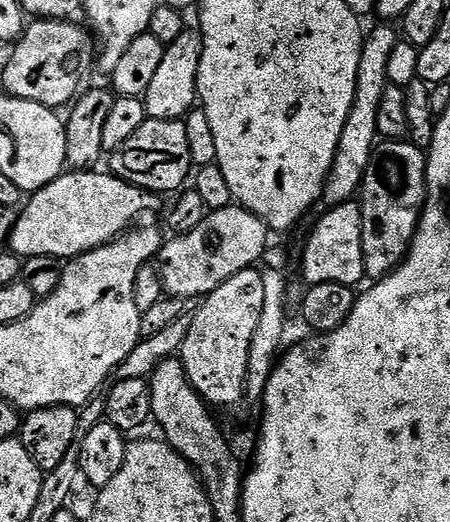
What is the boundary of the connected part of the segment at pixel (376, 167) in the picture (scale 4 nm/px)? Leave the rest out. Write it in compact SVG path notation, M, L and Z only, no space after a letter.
M408 139L382 140L373 150L359 190L363 215L363 263L365 276L370 282L382 281L409 254L427 196L426 160L426 154Z

